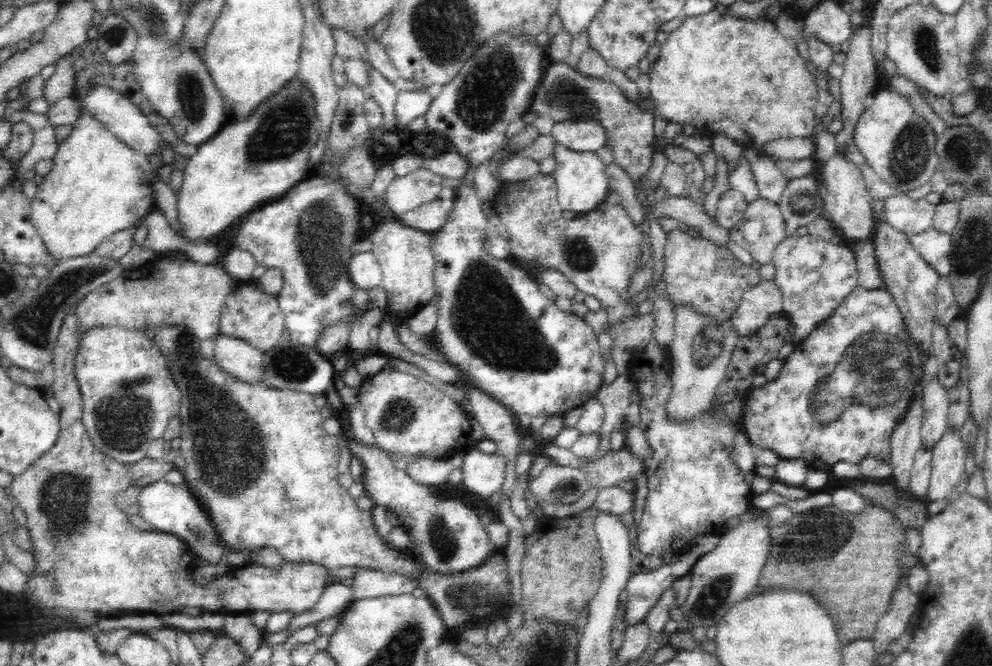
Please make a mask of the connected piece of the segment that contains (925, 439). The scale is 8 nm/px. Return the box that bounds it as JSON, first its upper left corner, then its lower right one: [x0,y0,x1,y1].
[920,376,949,449]

